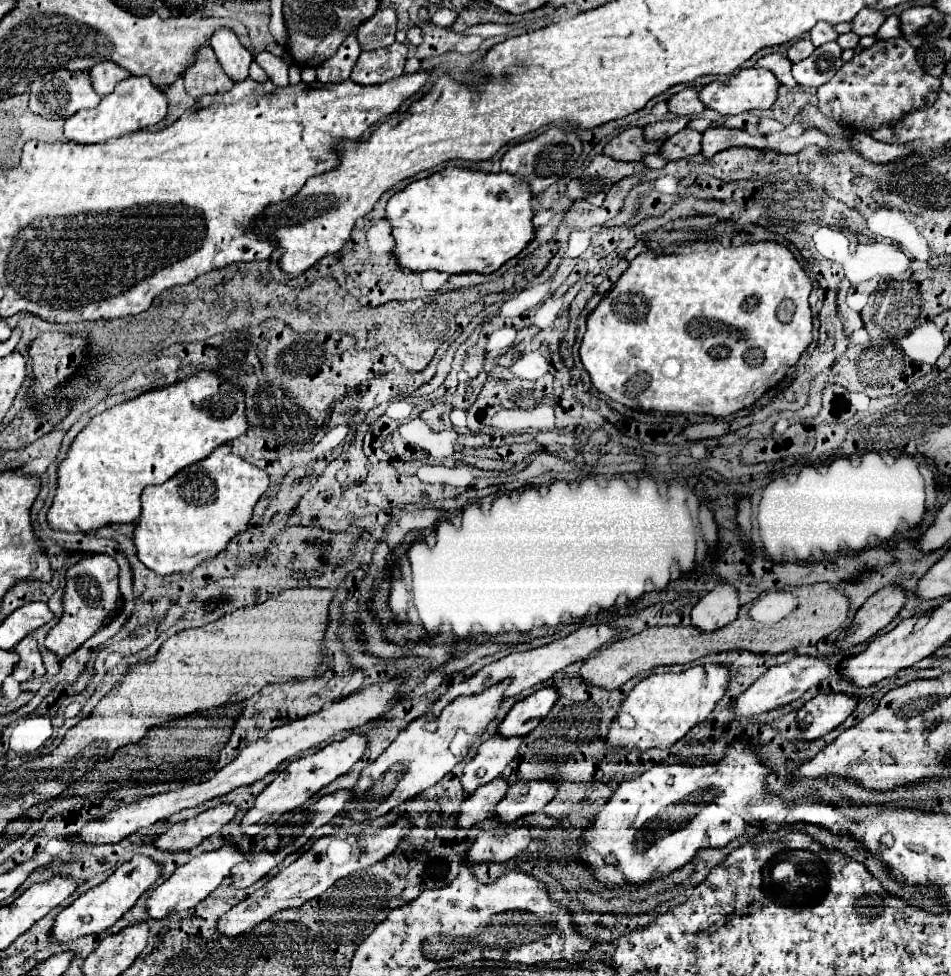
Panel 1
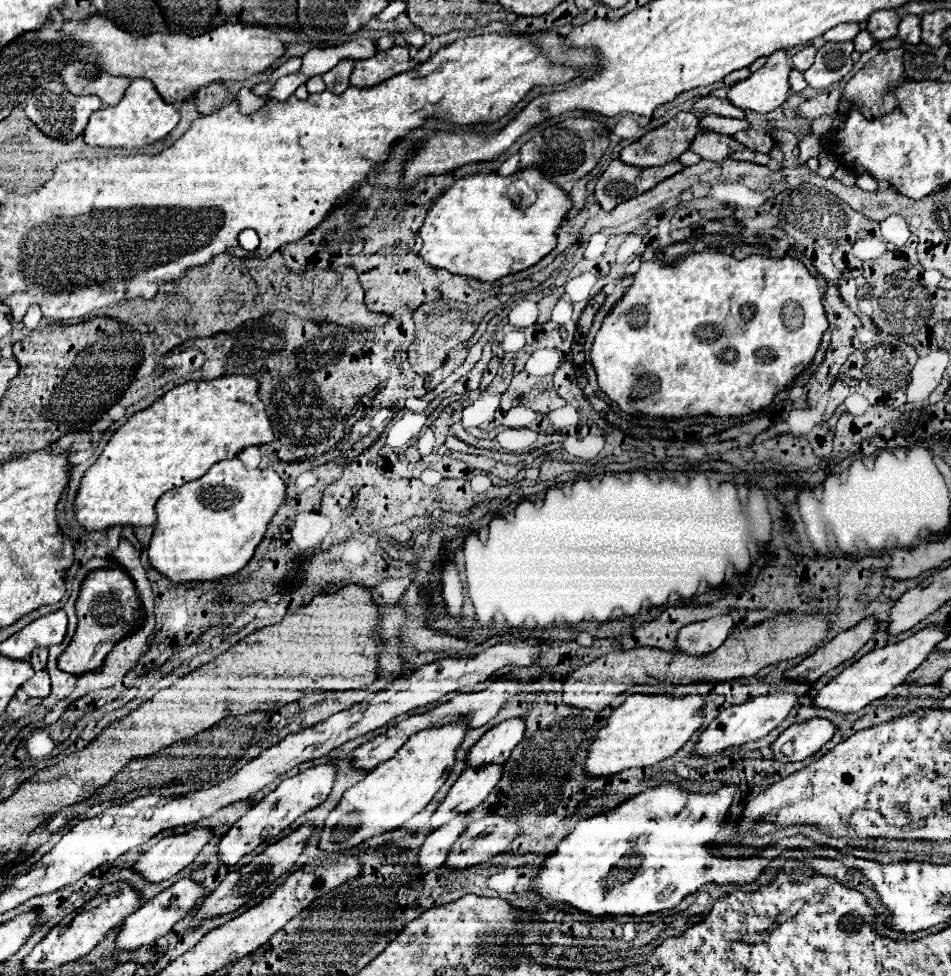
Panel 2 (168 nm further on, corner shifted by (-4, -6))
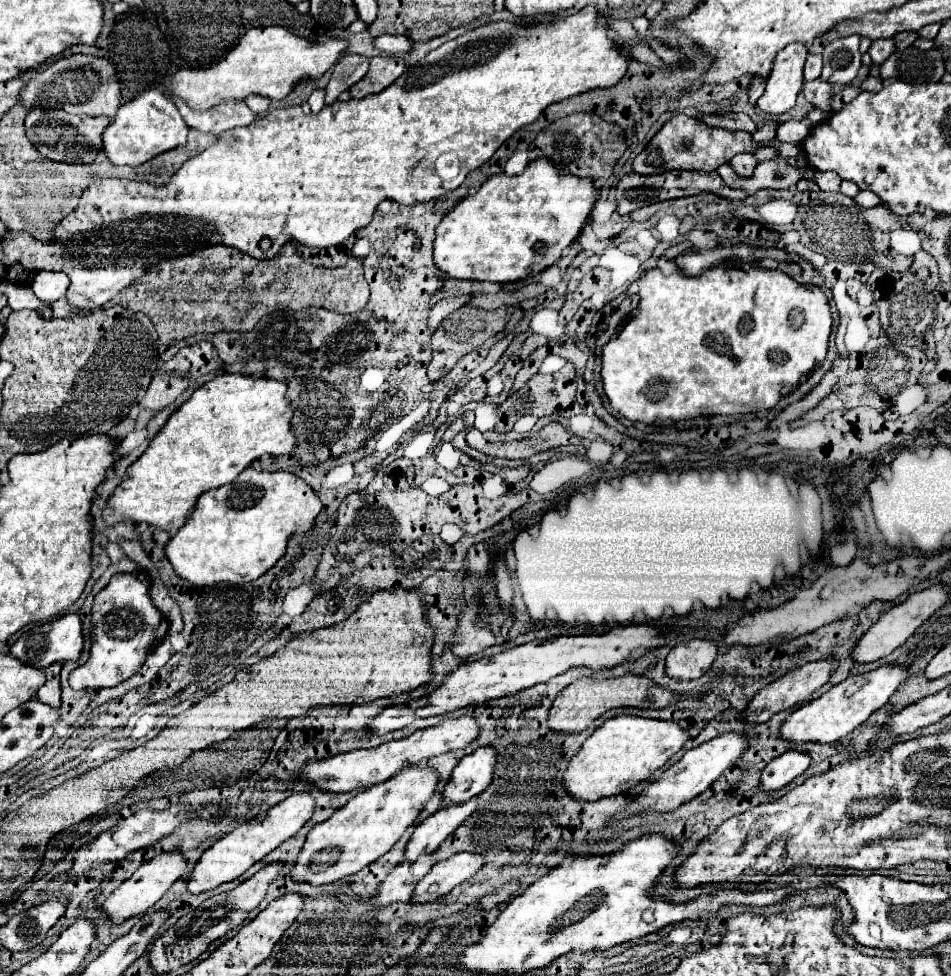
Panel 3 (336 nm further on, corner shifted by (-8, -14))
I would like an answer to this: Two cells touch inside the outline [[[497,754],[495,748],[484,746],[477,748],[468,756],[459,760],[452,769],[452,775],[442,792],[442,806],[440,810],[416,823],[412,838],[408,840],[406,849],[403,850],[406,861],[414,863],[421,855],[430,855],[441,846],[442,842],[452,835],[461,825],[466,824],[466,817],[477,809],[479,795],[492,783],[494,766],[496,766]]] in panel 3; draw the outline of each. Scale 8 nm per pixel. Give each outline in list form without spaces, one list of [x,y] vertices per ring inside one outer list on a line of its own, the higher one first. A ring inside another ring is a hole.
[[[477,748],[459,760],[452,769],[452,775],[442,792],[442,806],[465,804],[471,798],[479,797],[492,783],[497,754],[495,748]]]
[[[479,797],[471,798],[465,804],[444,807],[416,823],[412,838],[403,850],[406,861],[414,863],[421,855],[430,855],[441,846],[461,825],[466,824],[466,817],[477,809]]]

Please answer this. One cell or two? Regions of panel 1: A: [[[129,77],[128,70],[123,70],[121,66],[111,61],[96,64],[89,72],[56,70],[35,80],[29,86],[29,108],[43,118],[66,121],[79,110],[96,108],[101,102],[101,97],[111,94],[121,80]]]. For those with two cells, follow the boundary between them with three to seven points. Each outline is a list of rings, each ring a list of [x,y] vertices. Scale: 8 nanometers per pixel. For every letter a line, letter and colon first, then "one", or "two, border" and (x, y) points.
A: two, border (88, 72), (91, 87), (100, 97)

